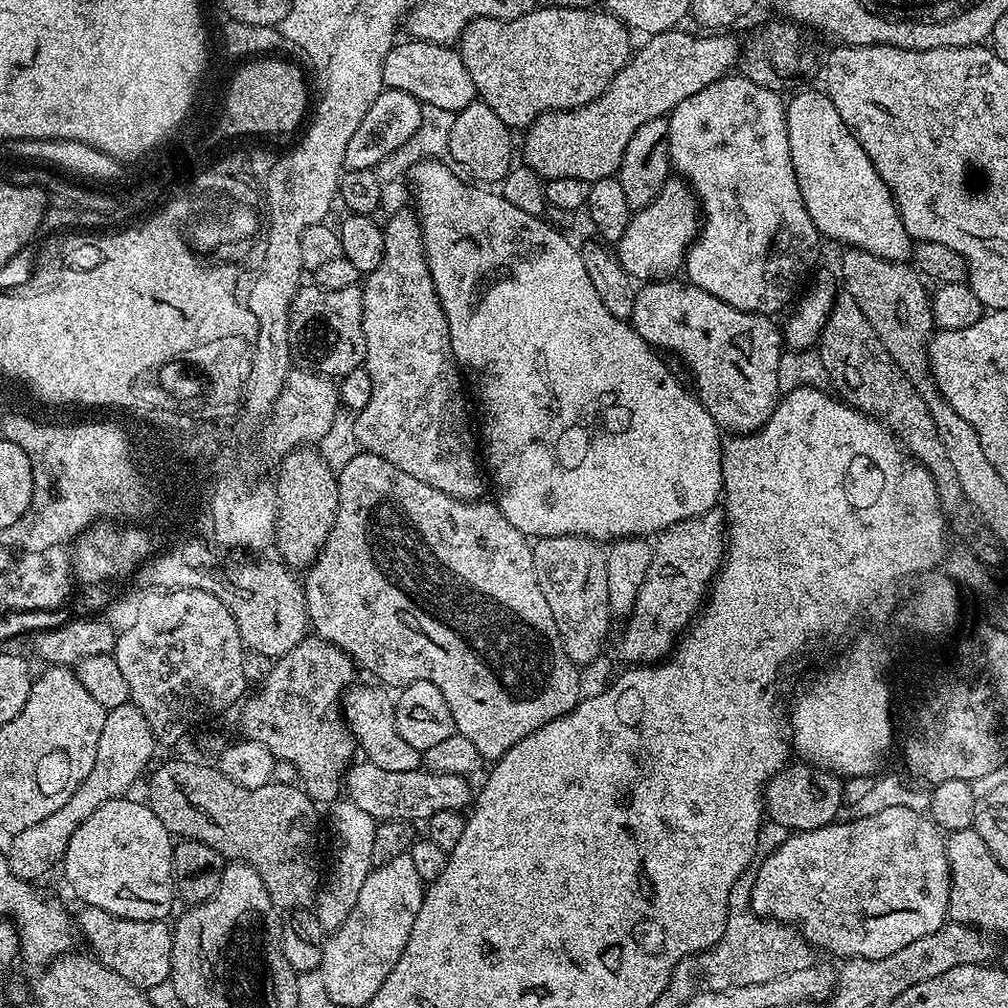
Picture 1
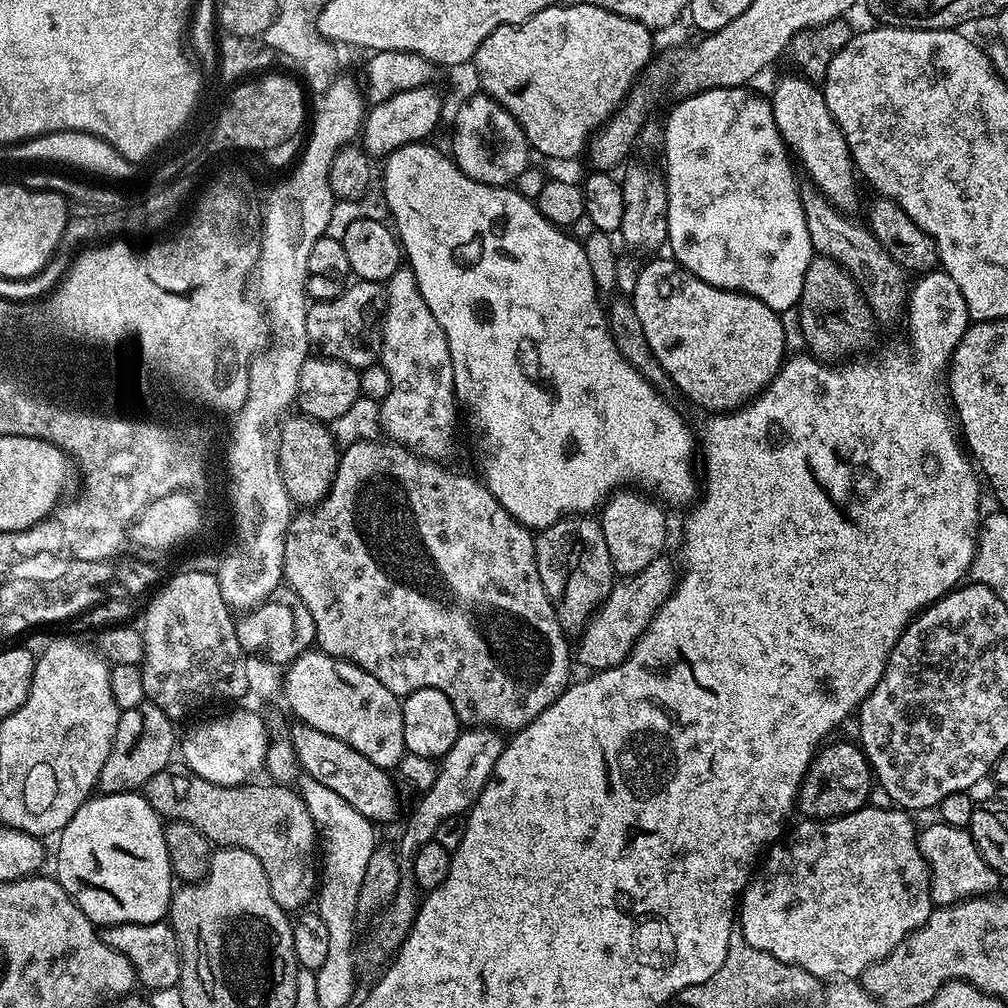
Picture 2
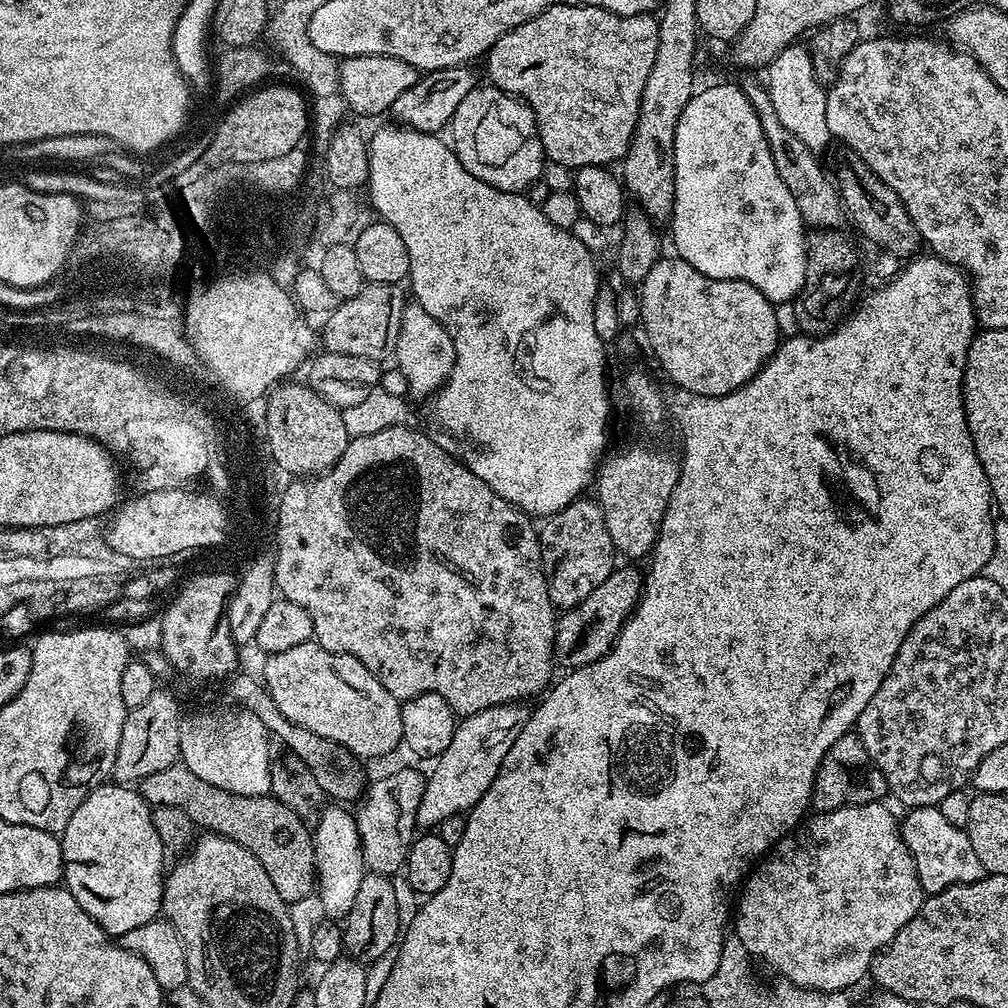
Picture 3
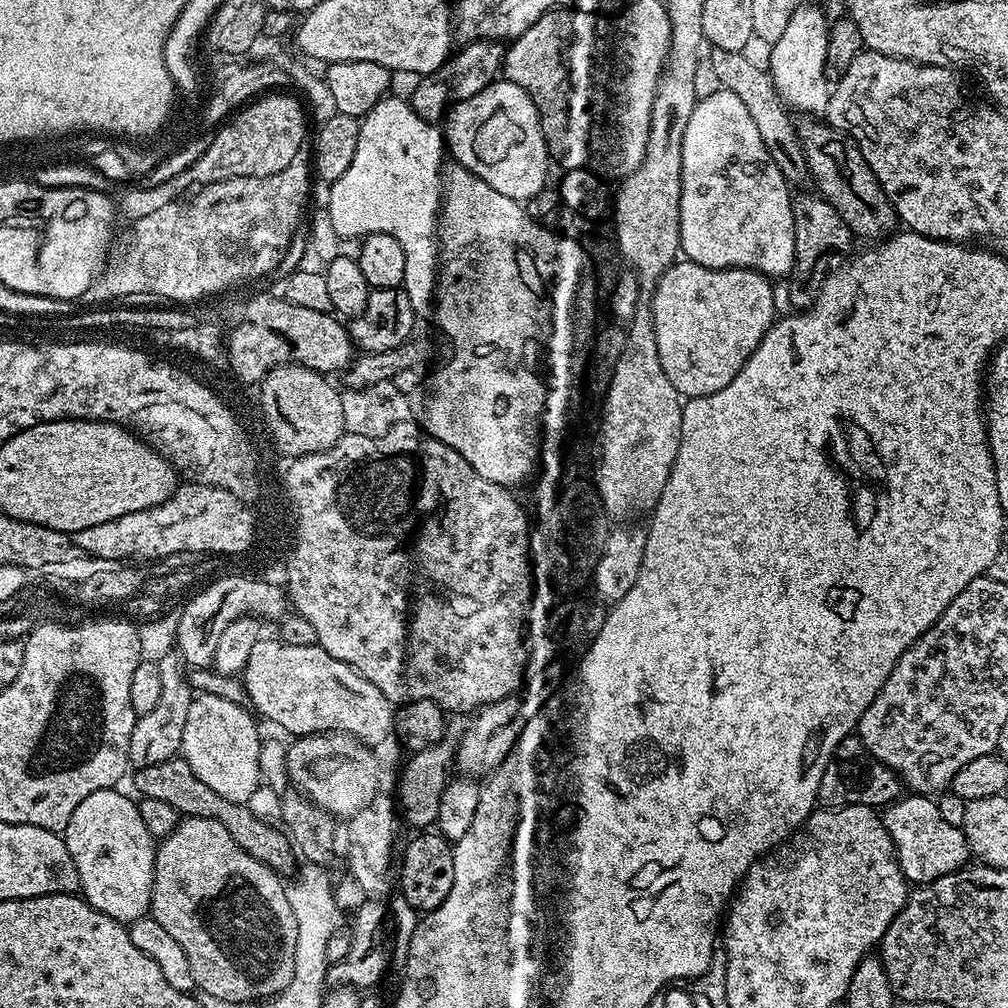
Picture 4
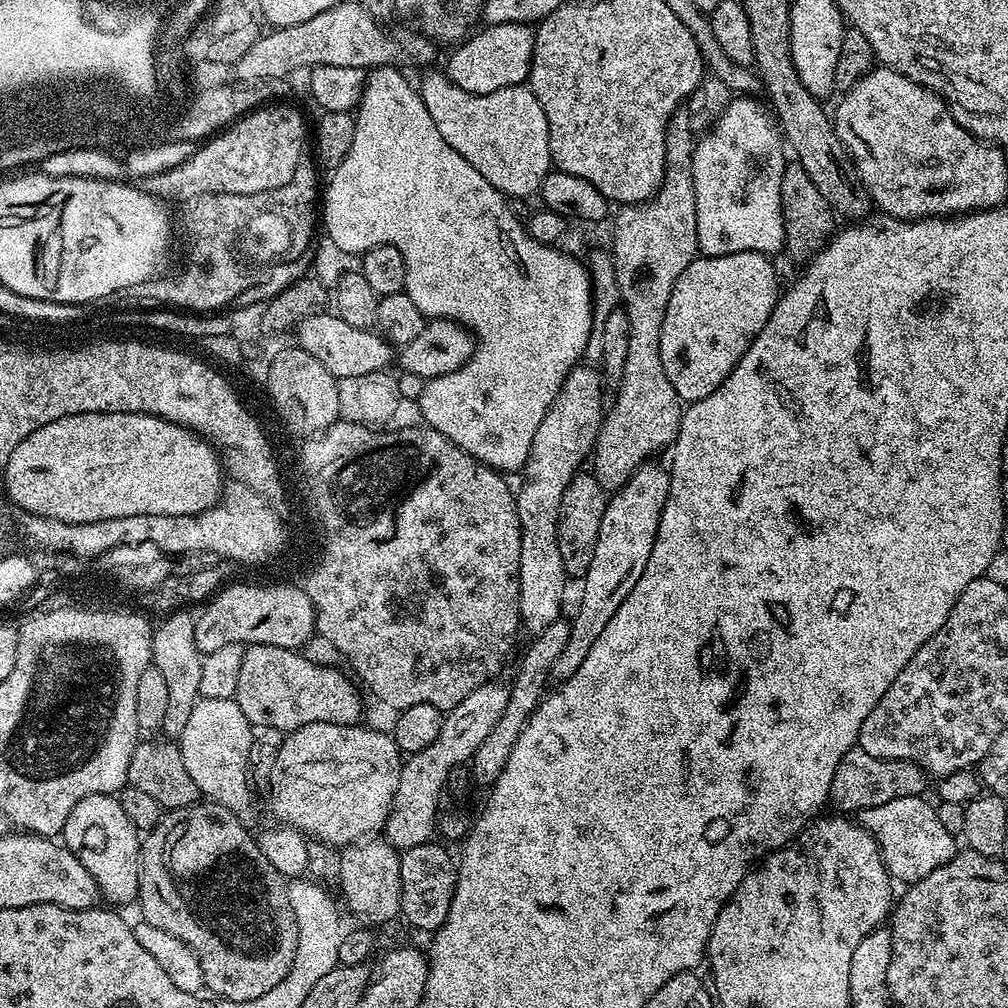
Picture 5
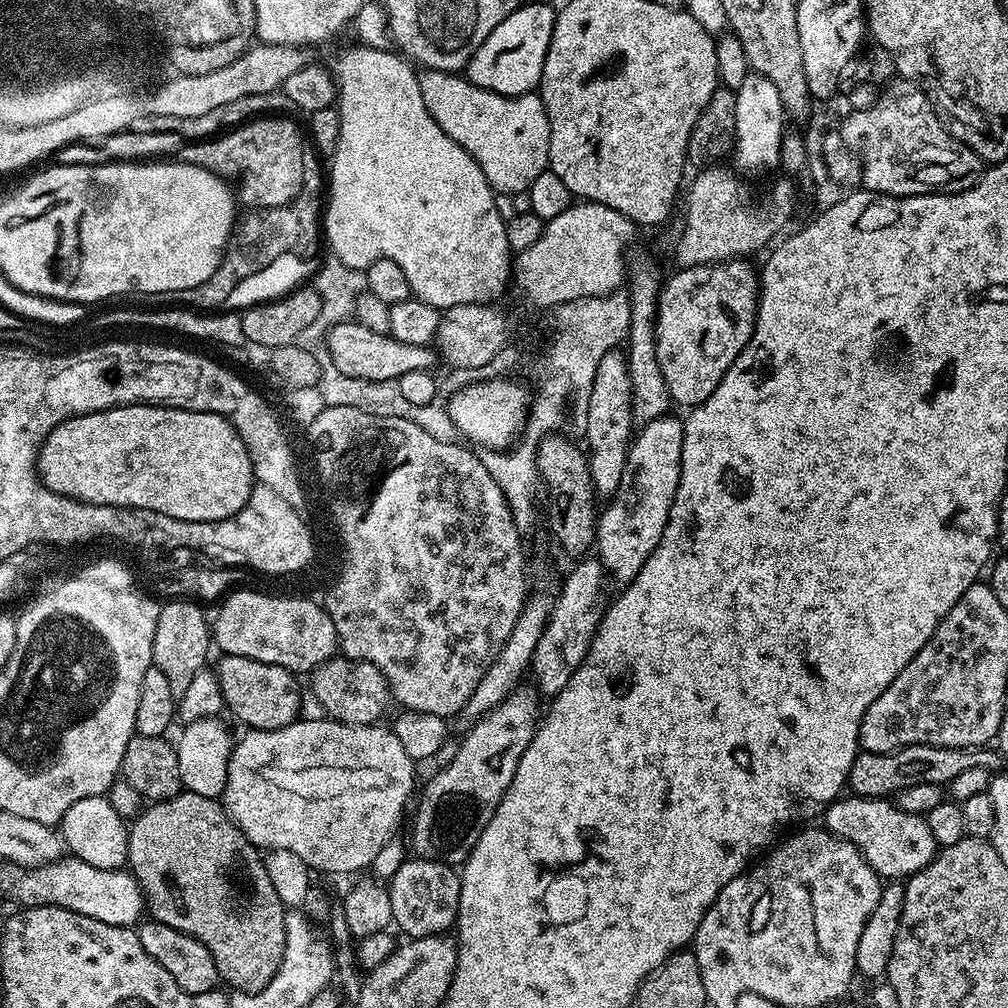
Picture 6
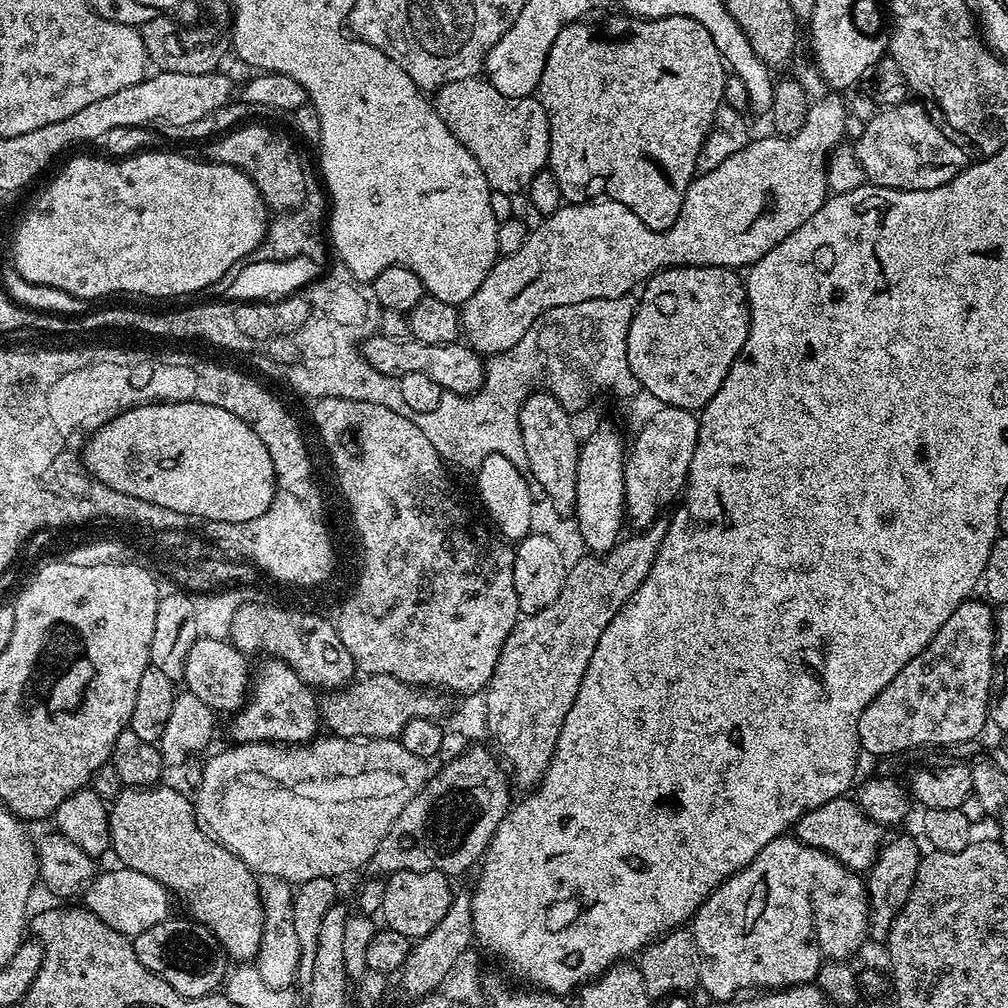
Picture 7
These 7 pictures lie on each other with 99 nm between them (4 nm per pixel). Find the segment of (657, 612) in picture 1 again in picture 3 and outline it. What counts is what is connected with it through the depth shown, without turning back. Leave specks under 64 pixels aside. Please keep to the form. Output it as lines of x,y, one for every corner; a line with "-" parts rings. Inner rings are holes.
617,567
580,603
579,608
569,608
559,613
556,622
554,660
564,670
580,668
590,662
598,662
616,644
616,635
636,610
640,594
644,591
644,576
636,568

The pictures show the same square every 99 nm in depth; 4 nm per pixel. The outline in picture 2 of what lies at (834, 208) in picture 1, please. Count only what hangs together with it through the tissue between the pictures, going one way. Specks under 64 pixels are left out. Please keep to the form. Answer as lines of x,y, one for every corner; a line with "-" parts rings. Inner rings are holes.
792,75
778,81
770,95
774,122
802,172
804,167
808,175
805,177
816,185
816,189
829,203
837,209
849,210
856,204
858,173
852,163
846,138
826,106
823,91
813,81

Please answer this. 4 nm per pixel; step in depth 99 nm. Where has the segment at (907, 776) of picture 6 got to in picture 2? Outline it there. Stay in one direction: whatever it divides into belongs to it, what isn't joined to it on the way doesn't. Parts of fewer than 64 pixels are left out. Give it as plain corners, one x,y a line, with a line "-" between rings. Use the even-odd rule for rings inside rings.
828,744
817,751
806,770
804,780
800,783
798,795
798,812
801,817
810,820
833,820
869,803
868,795
874,792
874,777
864,749
852,744

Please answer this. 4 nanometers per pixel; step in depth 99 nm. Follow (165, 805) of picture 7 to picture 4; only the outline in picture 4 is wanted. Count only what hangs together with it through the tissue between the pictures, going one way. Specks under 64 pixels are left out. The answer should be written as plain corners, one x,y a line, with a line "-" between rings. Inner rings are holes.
190,816
159,841
152,879
152,919
186,950
196,988
203,995
222,998
238,1006
277,996
294,978
294,946
298,946
298,922
290,910
288,889
281,873
258,862
234,838
222,822

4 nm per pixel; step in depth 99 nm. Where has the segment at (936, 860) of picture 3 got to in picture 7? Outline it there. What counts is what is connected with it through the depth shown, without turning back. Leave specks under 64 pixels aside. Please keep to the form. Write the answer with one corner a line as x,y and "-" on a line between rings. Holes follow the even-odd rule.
847,795
834,798
814,810
810,810
794,825
794,835
800,843
814,846
830,854
857,874
867,873
885,843
885,829
880,827
860,809
857,801

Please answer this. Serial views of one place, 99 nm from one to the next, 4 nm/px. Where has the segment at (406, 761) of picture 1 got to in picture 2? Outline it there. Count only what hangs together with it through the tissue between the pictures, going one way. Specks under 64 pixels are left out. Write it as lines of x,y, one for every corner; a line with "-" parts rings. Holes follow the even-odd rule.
307,650
287,665
288,673
284,676
282,687
287,700
287,707
296,715
297,721
308,724
314,730
324,731
327,735
341,739
354,750
364,754
370,762
387,770
399,765
406,755
404,735
402,734
402,700
394,695
374,674
362,670
357,664
349,660
338,660
335,656
328,656
319,650

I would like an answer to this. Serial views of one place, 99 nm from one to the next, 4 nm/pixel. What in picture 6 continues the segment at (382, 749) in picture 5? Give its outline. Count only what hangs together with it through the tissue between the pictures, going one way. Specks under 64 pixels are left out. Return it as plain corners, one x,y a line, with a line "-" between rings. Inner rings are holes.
297,718
284,728
254,728
245,731
245,736
235,741
228,764
228,773
225,778
225,786
222,793
222,803
228,817
239,826
242,834
251,844
261,850
281,848
296,854
298,858
308,865
309,869
317,872
360,872
367,869
374,862
378,850
386,846
388,840
397,835
396,827
404,816
404,807
413,799
412,787
416,784
417,765
402,750
398,738
392,732
391,727
377,726
376,724
344,724
340,720
323,718
324,720
304,720

